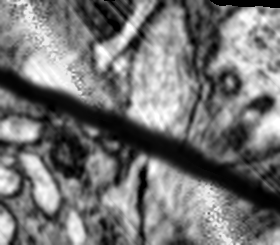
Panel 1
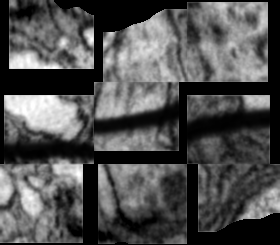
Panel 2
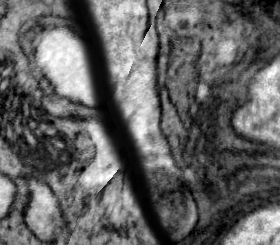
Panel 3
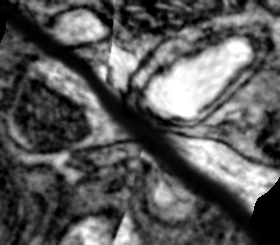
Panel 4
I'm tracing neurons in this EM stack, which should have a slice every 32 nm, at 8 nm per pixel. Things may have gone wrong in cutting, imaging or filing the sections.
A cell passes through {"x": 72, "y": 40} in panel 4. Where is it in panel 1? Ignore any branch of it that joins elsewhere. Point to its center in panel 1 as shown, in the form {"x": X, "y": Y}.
{"x": 47, "y": 196}

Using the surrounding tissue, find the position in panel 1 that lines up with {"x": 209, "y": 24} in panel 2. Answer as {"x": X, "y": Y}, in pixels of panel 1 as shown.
{"x": 250, "y": 45}

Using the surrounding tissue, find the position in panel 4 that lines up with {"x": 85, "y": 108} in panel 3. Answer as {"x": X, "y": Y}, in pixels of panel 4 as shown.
{"x": 152, "y": 74}

